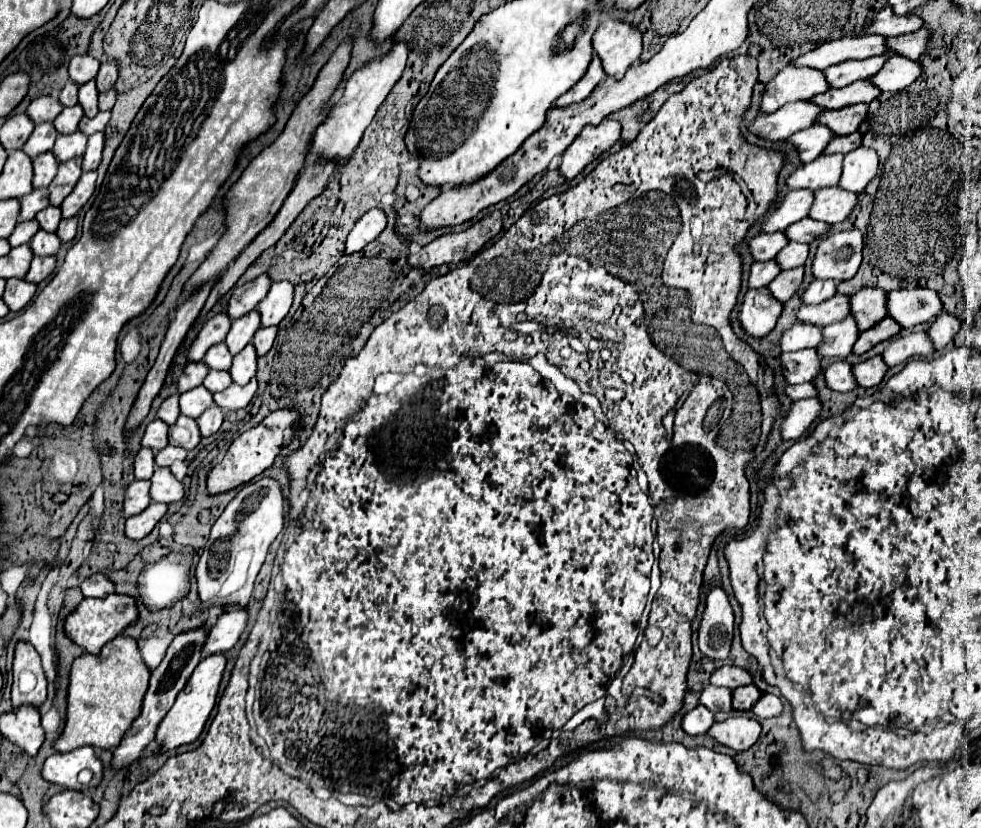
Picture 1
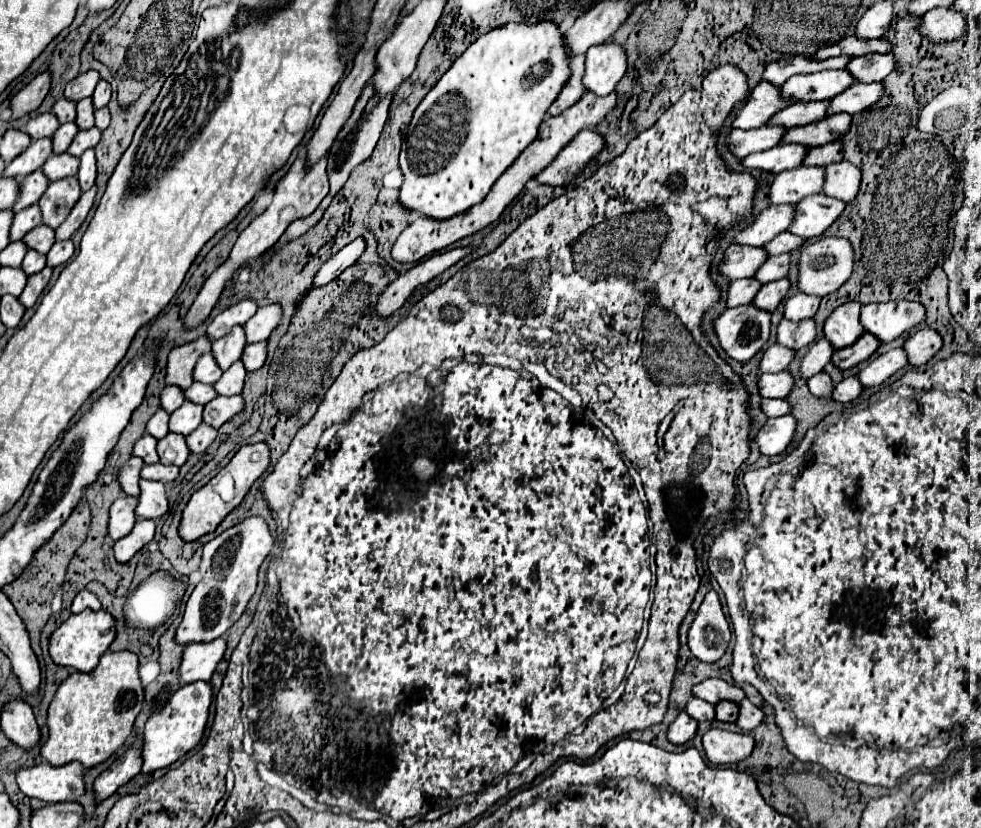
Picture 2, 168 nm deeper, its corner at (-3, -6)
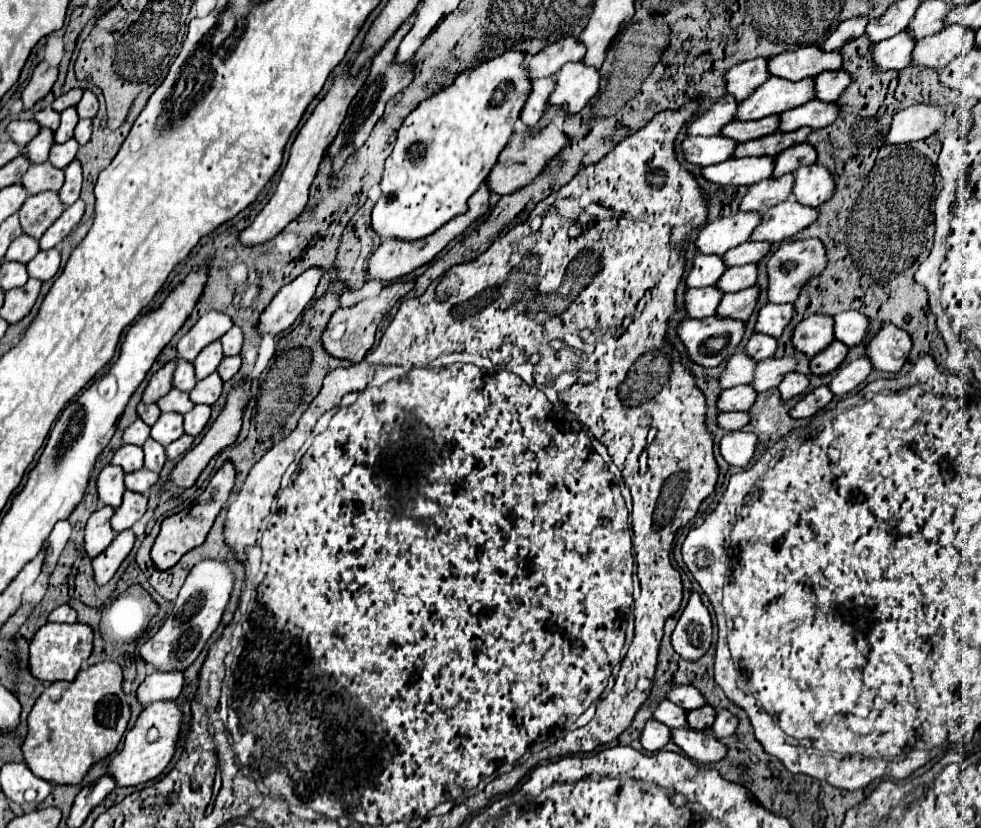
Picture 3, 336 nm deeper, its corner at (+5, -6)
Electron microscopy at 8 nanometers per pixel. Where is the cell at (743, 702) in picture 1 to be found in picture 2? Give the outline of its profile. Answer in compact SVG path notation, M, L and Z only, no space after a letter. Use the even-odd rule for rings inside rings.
M721 701L721 703L717 703L717 717L715 719L735 723L737 715L739 715L739 705L735 701Z

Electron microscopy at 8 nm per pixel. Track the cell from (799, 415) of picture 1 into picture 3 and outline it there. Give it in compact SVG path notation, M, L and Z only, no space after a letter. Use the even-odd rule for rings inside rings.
M745 431L725 433L719 441L719 453L729 465L745 467L755 453L755 445L757 445L757 437L753 437L753 433L745 433Z

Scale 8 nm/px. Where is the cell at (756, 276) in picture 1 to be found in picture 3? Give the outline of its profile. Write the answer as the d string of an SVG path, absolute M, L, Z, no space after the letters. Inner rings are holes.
M701 287L701 289L687 289L685 291L685 313L691 319L703 319L713 315L713 309L717 309L717 301L721 301L721 293L713 287Z

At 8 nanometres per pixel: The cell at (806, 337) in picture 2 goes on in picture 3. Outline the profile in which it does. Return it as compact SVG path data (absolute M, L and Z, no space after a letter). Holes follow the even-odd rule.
M755 333L749 341L747 341L747 347L745 347L745 355L755 359L755 361L761 361L765 357L773 357L777 349L777 339L775 337L765 337L763 333Z

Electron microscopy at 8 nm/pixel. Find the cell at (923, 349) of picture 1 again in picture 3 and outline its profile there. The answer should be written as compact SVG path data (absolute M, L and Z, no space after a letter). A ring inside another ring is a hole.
M865 357L853 359L837 369L837 373L833 375L833 379L827 387L833 393L833 397L843 397L843 395L851 393L855 387L859 387L871 371L873 371L873 367L865 361Z

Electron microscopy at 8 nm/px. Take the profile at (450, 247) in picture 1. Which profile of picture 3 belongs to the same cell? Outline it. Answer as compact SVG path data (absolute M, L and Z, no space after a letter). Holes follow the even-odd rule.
M413 281L393 283L393 285L383 287L383 291L381 291L379 295L375 295L375 297L371 297L371 299L363 299L363 301L359 301L359 303L357 303L355 307L351 307L351 309L337 309L337 311L331 315L327 327L325 327L323 335L321 335L321 345L323 345L325 353L327 353L329 357L335 357L335 359L347 359L347 361L351 361L351 363L359 363L359 361L367 355L367 351L373 347L375 331L377 331L377 325L379 325L379 321L383 319L383 315L385 315L387 311L391 311L391 307L393 307L397 301L401 301L401 299L413 289L413 285L415 285Z

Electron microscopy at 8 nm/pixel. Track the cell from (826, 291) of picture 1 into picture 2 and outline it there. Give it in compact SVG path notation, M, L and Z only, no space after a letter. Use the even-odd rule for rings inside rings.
M797 293L793 297L787 299L785 303L785 317L791 321L801 321L801 319L809 319L817 313L821 303L821 297L817 295L809 295L809 293Z

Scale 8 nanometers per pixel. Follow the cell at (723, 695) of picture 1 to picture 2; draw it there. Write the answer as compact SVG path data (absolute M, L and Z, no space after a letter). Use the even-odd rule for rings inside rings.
M699 697L691 699L691 701L687 703L685 711L687 711L693 719L697 719L697 721L711 721L711 719L715 719L715 705L709 703L709 701L703 701L703 699L699 699Z

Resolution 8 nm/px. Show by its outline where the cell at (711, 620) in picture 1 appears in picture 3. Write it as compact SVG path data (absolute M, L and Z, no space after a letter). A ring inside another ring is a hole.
M691 593L687 607L683 609L677 627L671 635L671 645L683 659L695 661L705 655L711 645L711 617L703 605L699 593Z

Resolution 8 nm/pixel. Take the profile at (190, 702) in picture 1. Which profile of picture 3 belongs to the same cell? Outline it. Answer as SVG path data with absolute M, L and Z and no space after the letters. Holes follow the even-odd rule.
M173 701L151 703L141 711L135 727L125 735L123 749L107 763L105 773L115 779L117 787L135 787L155 779L167 767L167 763L175 753L179 729L181 729L181 711Z

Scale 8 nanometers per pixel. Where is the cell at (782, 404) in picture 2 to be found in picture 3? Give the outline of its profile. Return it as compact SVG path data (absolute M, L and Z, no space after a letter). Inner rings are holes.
M721 413L717 417L717 425L725 431L737 431L749 421L747 413Z

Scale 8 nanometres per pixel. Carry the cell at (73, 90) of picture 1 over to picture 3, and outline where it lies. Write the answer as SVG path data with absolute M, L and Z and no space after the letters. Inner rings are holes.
M51 105L37 111L33 119L35 119L41 127L47 127L47 129L51 129L51 131L55 131L57 125L59 125L59 113L53 111Z

